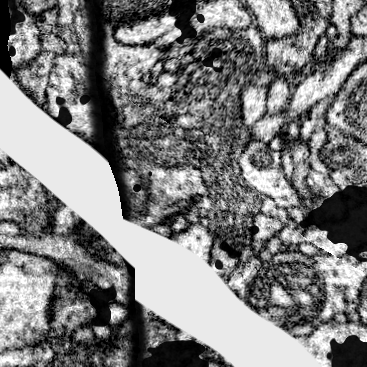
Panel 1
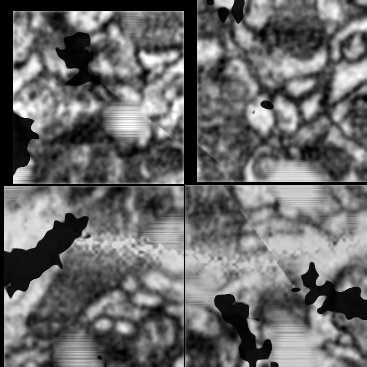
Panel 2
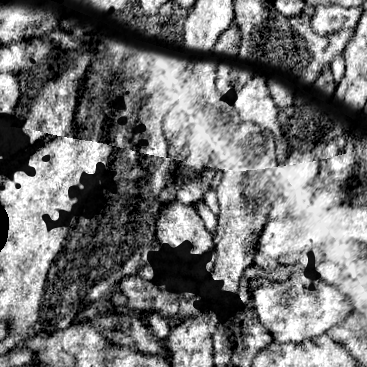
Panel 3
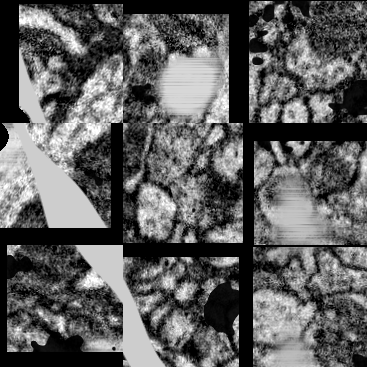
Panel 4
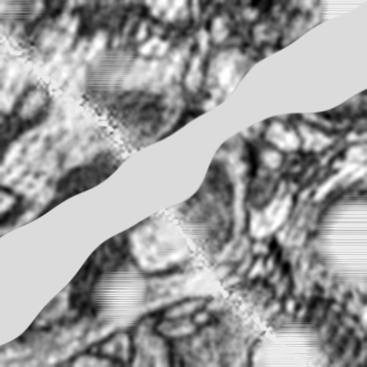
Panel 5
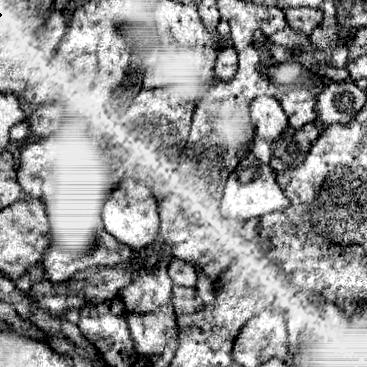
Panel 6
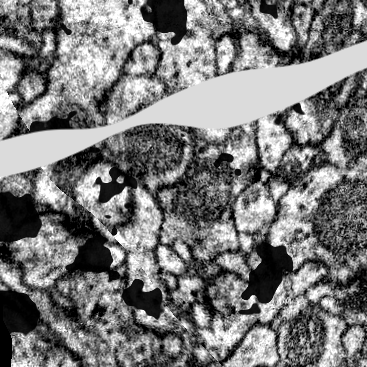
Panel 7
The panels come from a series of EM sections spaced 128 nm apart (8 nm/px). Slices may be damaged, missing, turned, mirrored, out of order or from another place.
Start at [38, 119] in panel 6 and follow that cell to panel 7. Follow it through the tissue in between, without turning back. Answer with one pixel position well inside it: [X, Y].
[32, 85]

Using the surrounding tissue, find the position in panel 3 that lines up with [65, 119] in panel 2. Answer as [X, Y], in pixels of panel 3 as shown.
[52, 79]

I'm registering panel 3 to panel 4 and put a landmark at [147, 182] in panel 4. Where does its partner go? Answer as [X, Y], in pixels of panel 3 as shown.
[166, 186]

